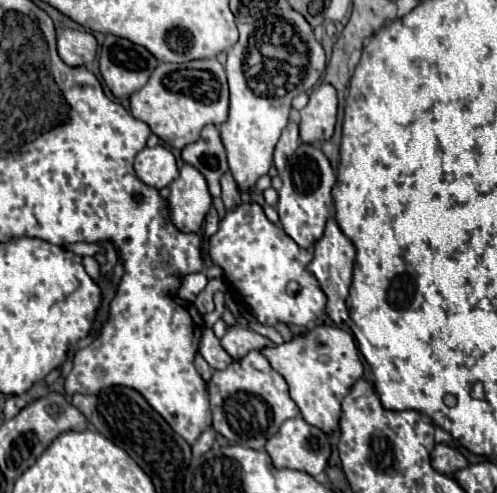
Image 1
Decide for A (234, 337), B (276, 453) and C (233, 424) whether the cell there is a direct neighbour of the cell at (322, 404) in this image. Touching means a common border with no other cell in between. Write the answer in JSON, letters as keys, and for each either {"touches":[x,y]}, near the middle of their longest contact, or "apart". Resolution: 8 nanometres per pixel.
{"A":{"touches":[266,345]},"B":{"touches":[313,425]},"C":{"touches":[282,377]}}

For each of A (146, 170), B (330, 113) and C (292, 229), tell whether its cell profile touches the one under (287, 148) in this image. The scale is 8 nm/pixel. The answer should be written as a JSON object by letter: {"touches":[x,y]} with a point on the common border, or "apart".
{"A":"apart","B":{"touches":[298,131]},"C":{"touches":[289,157]}}

